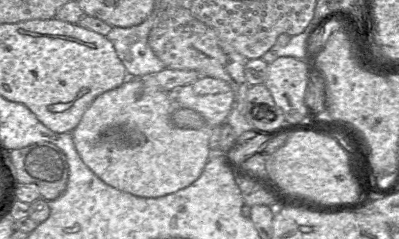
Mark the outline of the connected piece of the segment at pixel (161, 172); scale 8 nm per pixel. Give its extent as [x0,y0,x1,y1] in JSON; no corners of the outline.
[71,76,233,198]

